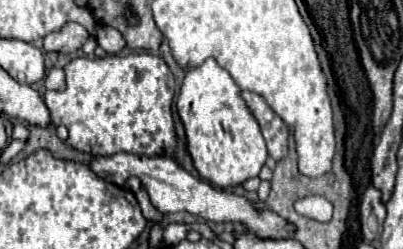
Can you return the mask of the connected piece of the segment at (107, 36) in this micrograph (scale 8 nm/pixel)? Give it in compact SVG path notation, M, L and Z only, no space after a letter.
M99 26L97 32L97 44L107 52L107 54L119 54L125 48L125 40L119 30L113 30L111 26Z

